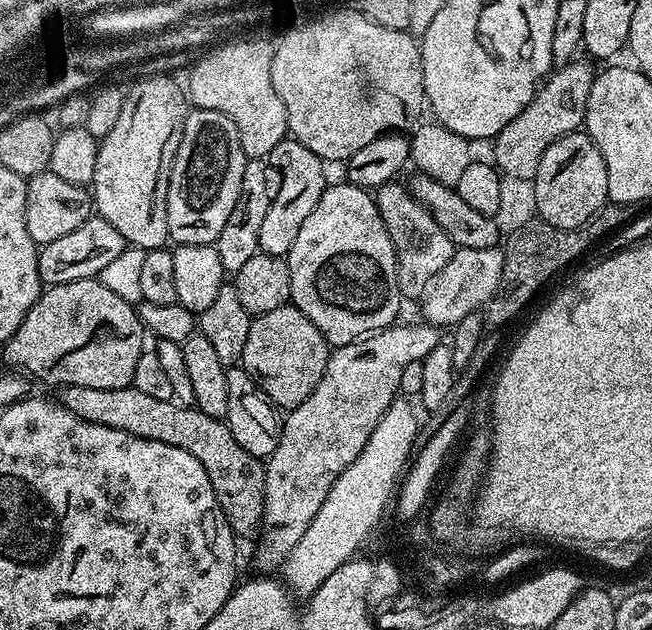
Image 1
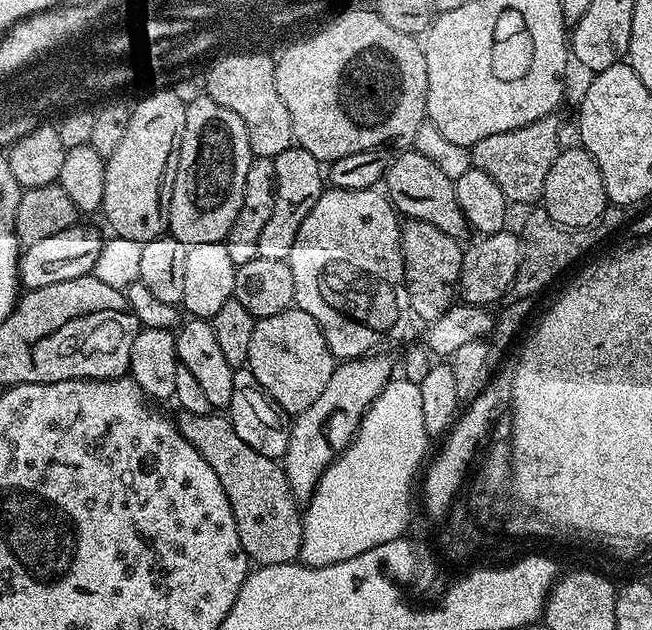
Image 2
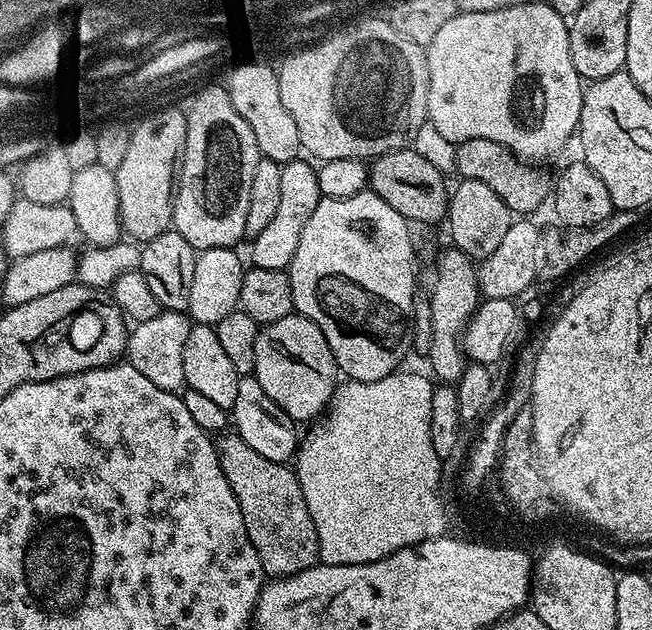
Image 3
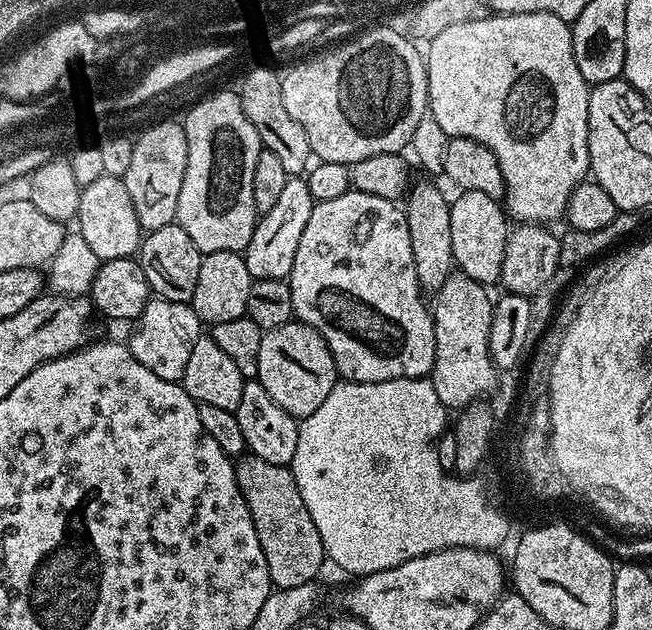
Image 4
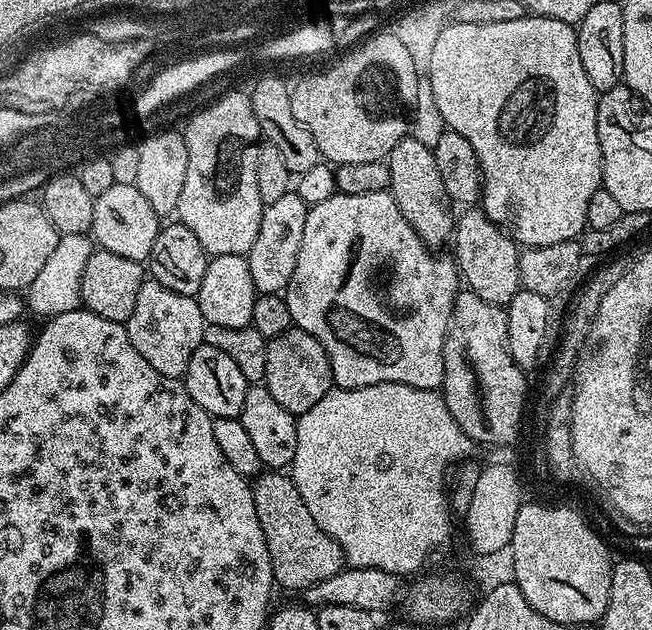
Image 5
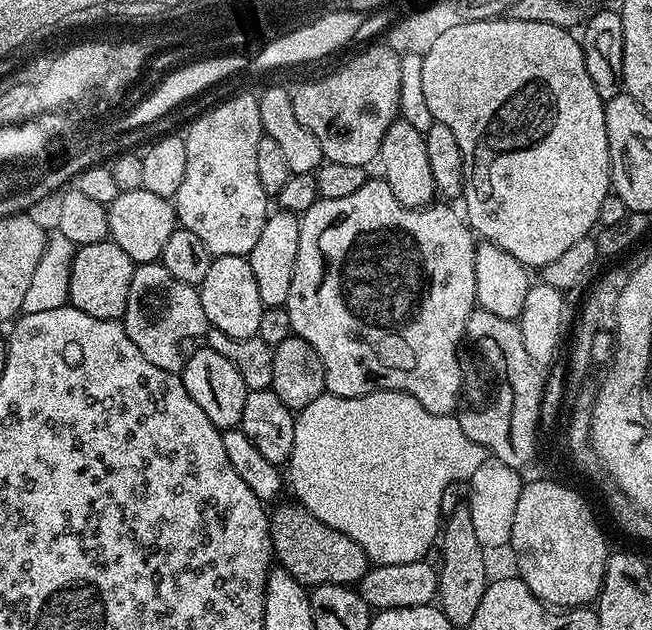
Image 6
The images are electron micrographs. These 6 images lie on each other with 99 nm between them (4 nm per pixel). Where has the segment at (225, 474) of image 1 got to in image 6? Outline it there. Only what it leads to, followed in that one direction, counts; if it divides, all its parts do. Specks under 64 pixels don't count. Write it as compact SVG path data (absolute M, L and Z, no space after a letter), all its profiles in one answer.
M298 502L291 503L292 504L277 503L275 505L277 508L274 510L271 509L270 512L272 550L275 563L279 565L279 567L285 568L299 584L305 586L315 586L318 584L359 585L360 579L368 573L370 567L368 555L364 553L362 546L358 546L358 542L346 538L346 534L338 534L338 530L334 530L330 526L318 522L318 518L314 518L314 514L307 512Z

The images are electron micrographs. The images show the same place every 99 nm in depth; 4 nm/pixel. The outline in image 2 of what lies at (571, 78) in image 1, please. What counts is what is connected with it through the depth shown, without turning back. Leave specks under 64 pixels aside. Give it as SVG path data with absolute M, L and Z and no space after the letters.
M553 114L530 126L482 138L482 142L472 145L470 149L472 167L490 174L490 178L502 186L502 194L511 203L535 205L543 197L546 174L550 174L550 166L554 166L562 151L558 117Z

